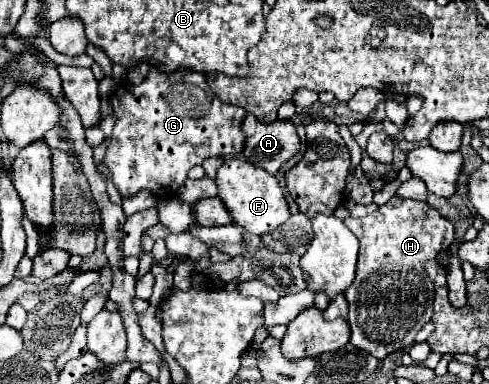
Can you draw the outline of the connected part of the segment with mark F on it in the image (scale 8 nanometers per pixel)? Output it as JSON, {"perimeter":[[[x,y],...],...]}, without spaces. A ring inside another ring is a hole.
{"perimeter":[[[227,159],[219,171],[217,171],[217,187],[219,187],[219,197],[225,203],[225,207],[231,211],[233,223],[243,227],[245,231],[251,231],[255,235],[269,233],[283,225],[289,217],[289,203],[283,195],[283,189],[277,181],[275,175],[265,173],[265,169],[249,165],[243,159]]]}

